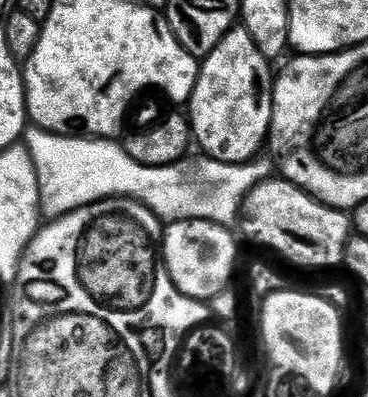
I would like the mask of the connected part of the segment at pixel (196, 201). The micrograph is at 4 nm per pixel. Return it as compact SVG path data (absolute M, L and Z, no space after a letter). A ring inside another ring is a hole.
M33 124L27 127L24 144L37 172L40 212L48 220L106 198L126 197L144 203L159 221L166 224L210 221L228 228L237 223L248 191L270 174L262 160L241 164L222 161L212 164L212 159L209 162L186 161L173 170L142 165L128 156L125 147L113 139L56 134Z

